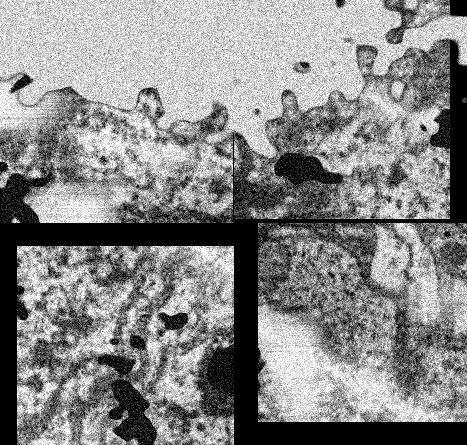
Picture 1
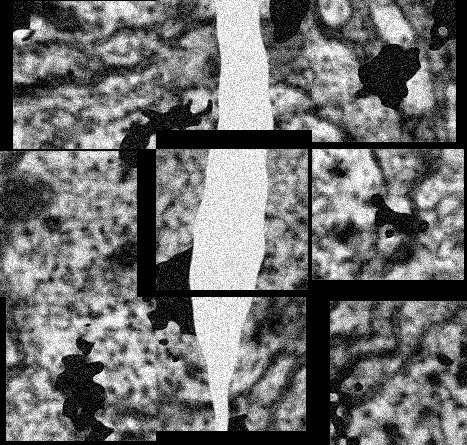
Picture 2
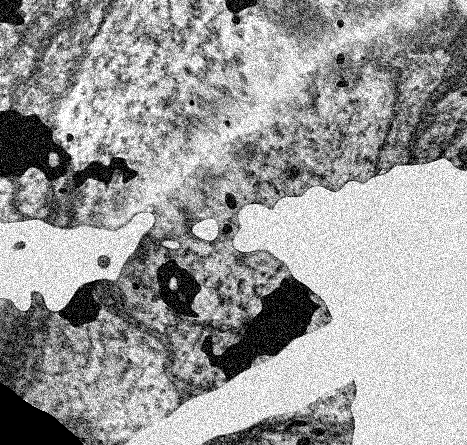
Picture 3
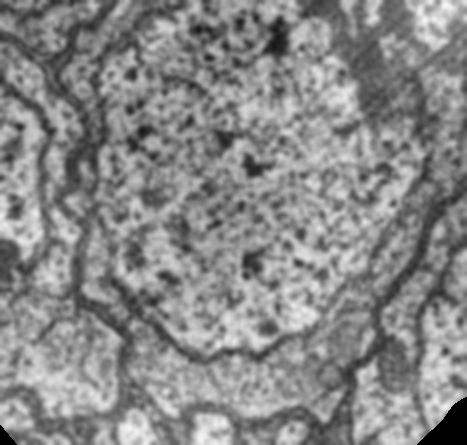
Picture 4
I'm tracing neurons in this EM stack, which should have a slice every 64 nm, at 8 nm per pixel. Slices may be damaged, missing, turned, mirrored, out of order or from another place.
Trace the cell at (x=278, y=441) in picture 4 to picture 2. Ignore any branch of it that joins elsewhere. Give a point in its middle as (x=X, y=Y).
(x=335, y=9)

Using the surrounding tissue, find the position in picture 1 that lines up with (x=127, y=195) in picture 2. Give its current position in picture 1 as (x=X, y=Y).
(x=395, y=195)

